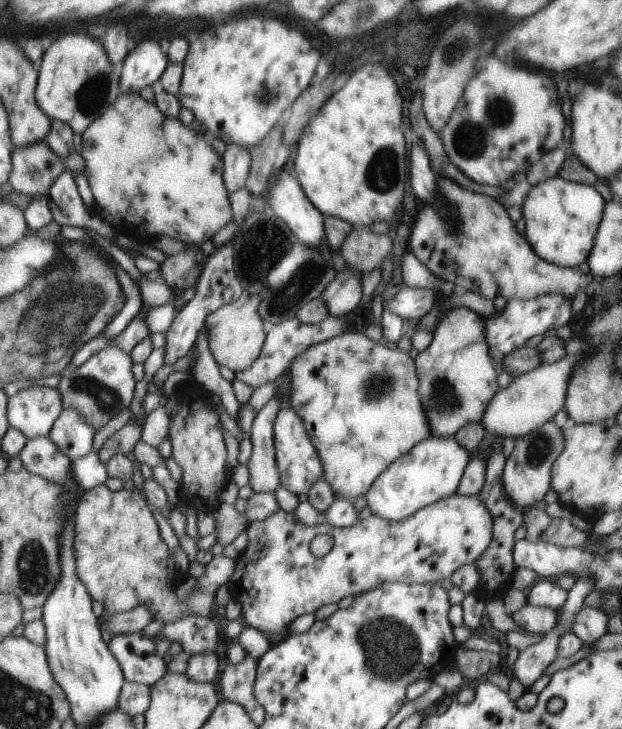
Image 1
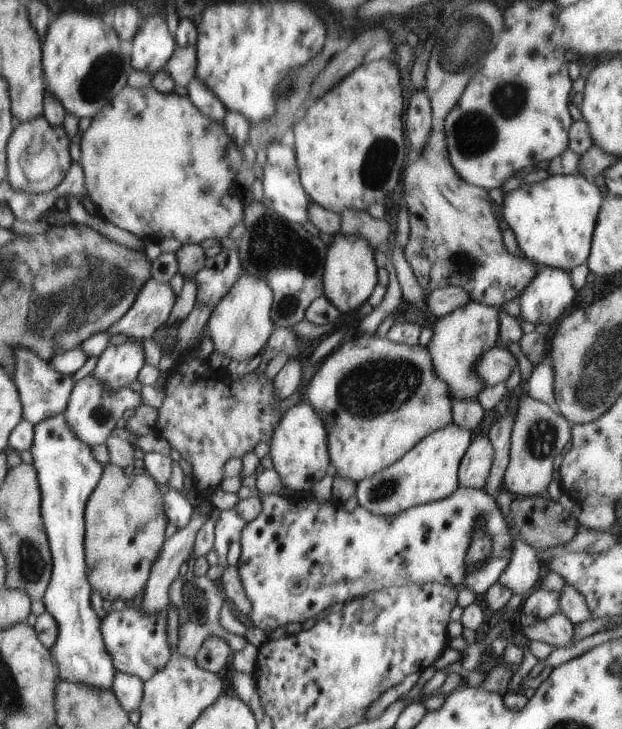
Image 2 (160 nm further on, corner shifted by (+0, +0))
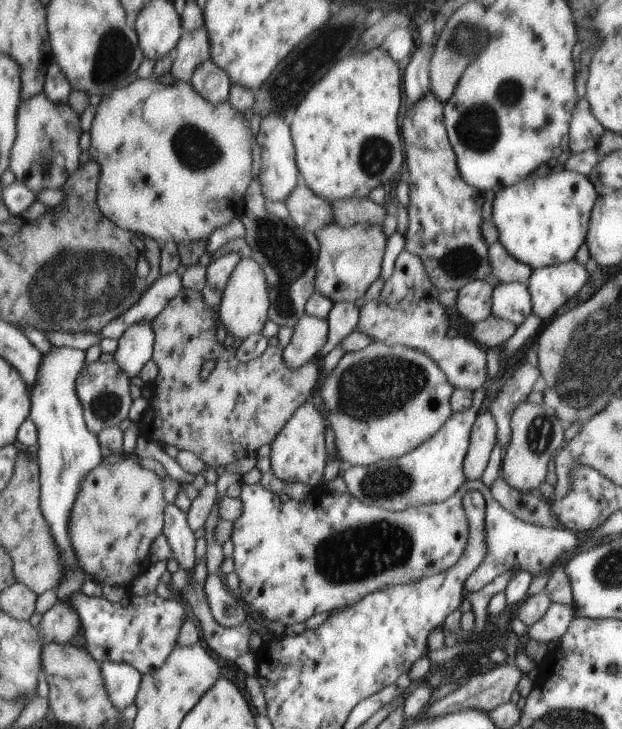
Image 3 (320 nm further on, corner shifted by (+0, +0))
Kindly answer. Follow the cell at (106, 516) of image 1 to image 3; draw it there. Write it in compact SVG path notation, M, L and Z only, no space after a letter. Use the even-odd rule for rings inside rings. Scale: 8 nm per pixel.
M132 456L120 462L101 462L87 474L71 508L68 534L77 562L88 578L102 585L125 586L149 568L150 545L164 528L165 508L168 505L163 495L164 487L164 480L154 471L143 468Z

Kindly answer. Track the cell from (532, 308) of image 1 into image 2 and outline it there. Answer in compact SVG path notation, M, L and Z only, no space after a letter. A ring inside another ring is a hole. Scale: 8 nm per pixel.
M539 267L538 273L519 296L521 318L550 325L571 308L576 292L570 272Z

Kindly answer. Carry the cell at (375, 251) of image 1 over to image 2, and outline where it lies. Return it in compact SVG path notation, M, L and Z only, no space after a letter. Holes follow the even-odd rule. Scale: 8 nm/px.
M344 209L341 214L341 230L343 235L358 235L365 238L373 249L386 245L390 228L386 219L371 217L367 210Z

